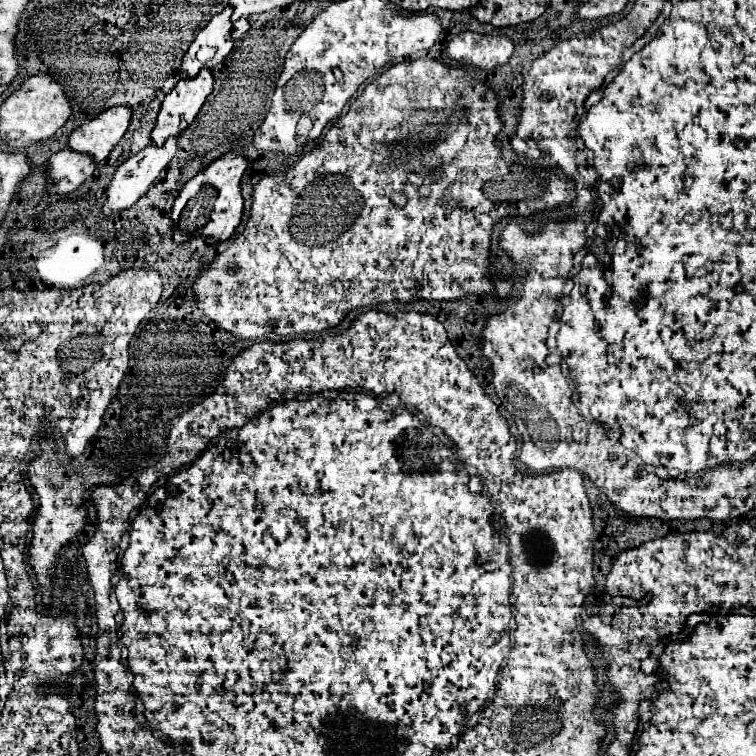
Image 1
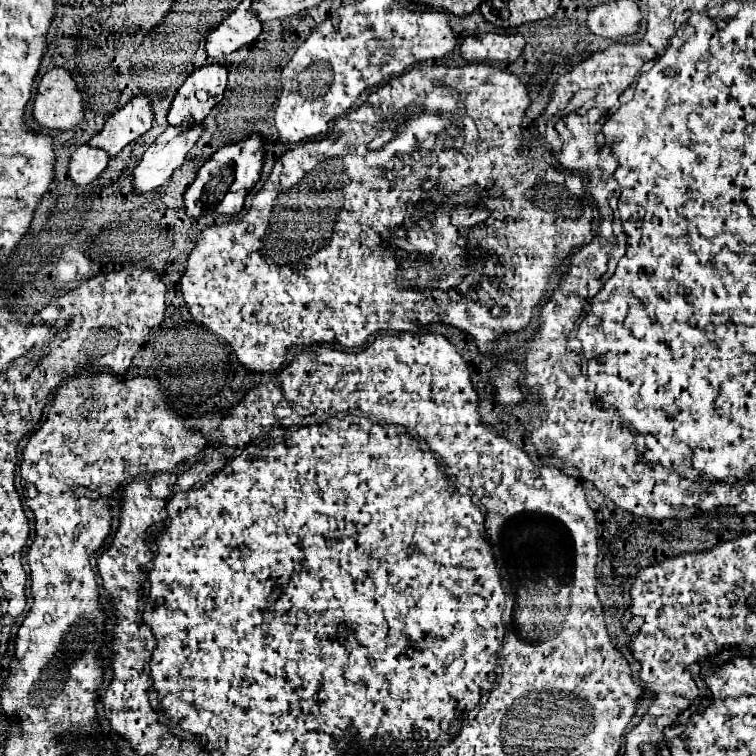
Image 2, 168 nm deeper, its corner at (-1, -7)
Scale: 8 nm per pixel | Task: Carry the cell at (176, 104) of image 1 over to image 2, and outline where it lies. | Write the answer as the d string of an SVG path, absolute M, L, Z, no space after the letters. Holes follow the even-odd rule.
M211 63L193 71L175 93L167 115L169 125L181 127L185 119L193 121L193 125L201 125L209 111L223 99L225 85L227 69L219 63Z

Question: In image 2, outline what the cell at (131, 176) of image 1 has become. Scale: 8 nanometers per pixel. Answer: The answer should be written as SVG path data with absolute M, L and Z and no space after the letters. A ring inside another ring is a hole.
M183 125L181 129L167 127L167 131L151 143L139 165L133 169L133 193L141 195L161 187L173 175L173 171L183 165L187 153L199 137L201 125Z

